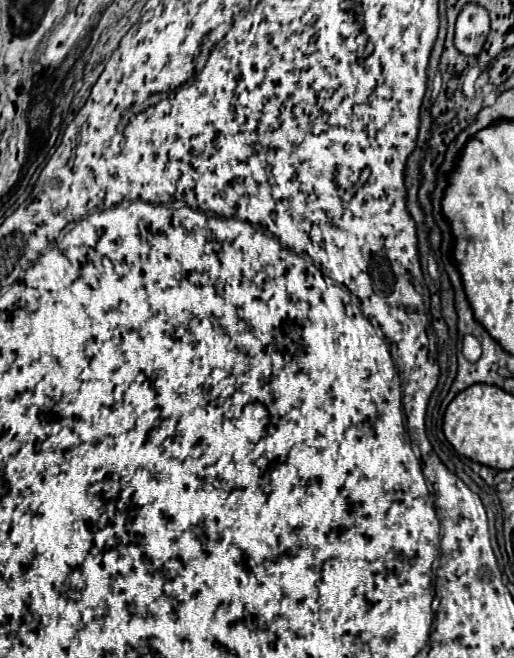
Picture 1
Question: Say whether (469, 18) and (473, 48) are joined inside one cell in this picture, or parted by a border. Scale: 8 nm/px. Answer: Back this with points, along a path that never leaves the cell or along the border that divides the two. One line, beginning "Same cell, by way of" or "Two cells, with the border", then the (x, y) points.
Same cell, by way of (473, 30)

